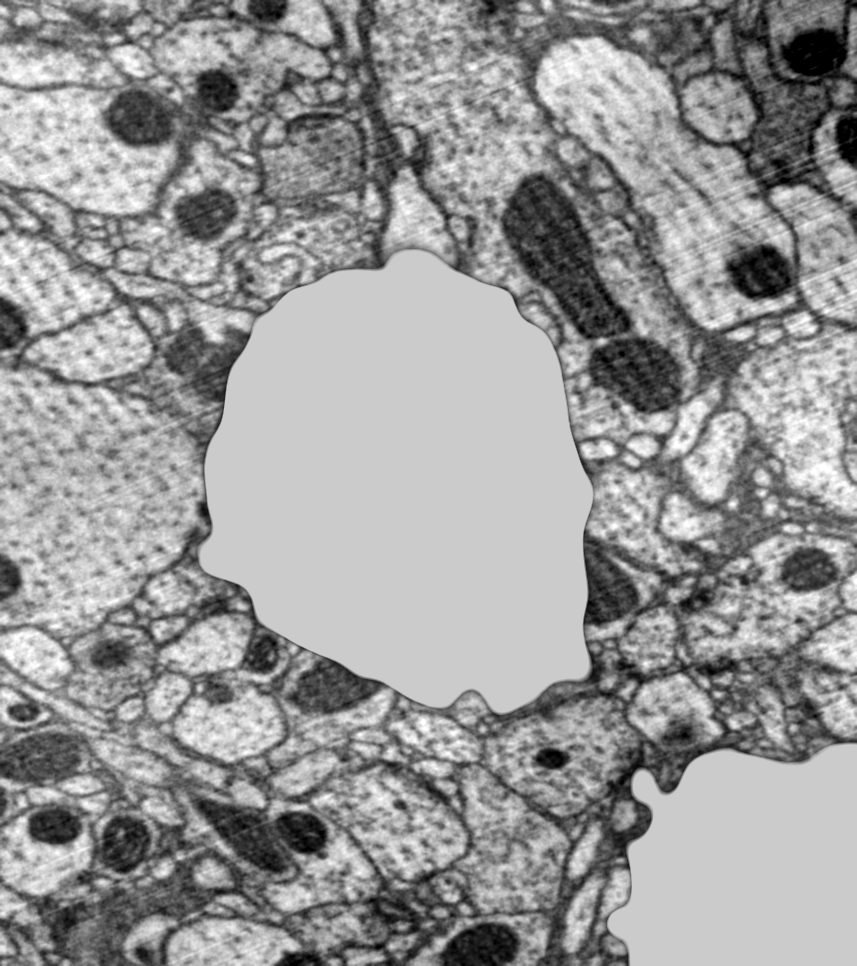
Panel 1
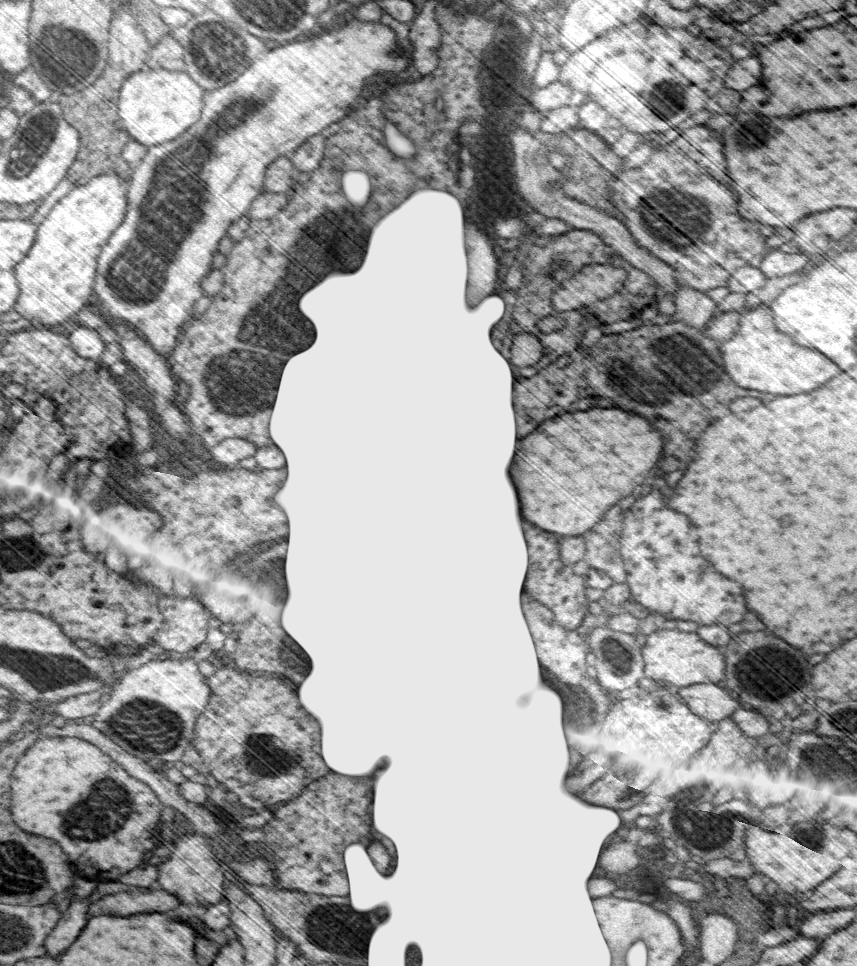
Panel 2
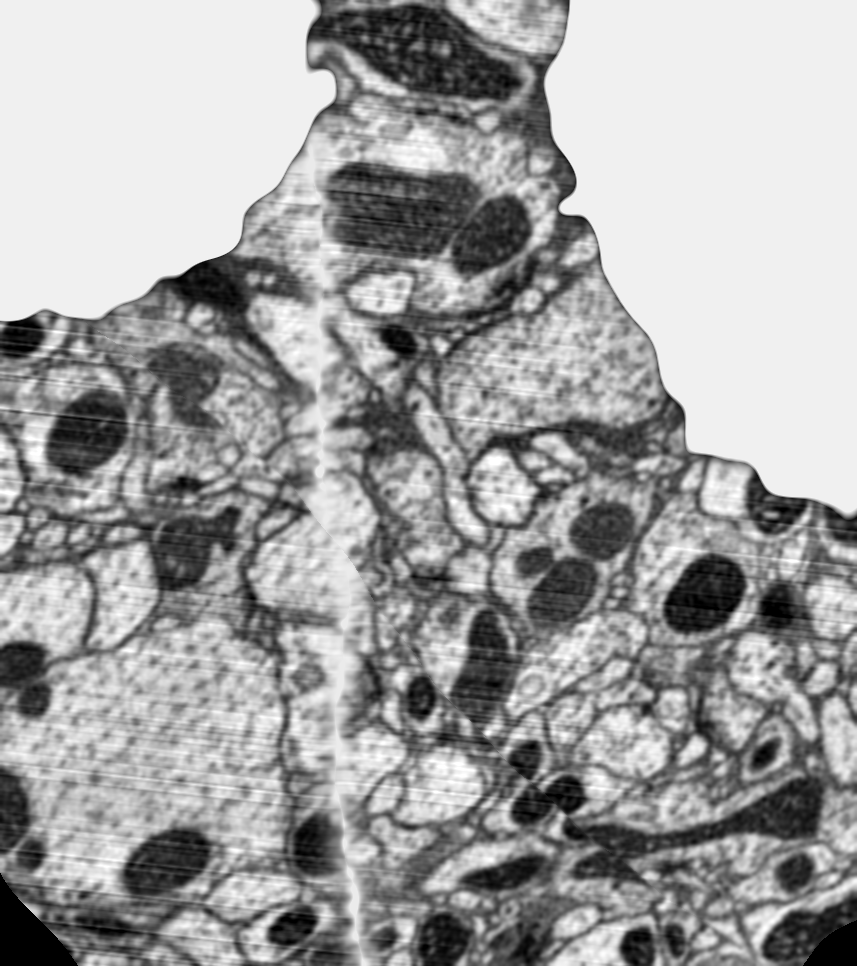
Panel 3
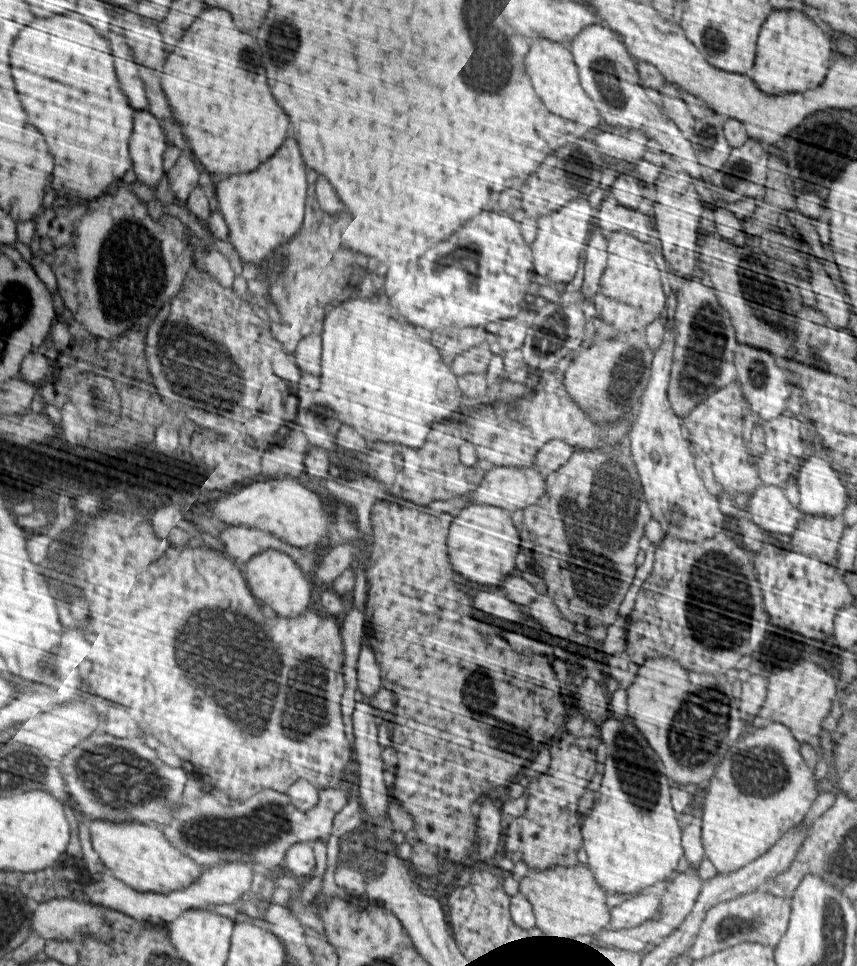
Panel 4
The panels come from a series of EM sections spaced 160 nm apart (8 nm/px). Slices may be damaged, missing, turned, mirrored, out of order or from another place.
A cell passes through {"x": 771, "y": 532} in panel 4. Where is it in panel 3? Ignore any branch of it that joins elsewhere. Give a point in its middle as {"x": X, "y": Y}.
{"x": 674, "y": 707}

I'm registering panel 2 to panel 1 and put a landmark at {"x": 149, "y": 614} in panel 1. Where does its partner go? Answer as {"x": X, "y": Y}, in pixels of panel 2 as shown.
{"x": 734, "y": 628}

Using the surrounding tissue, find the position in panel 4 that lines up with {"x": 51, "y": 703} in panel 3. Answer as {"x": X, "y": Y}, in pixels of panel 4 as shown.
{"x": 301, "y": 56}

